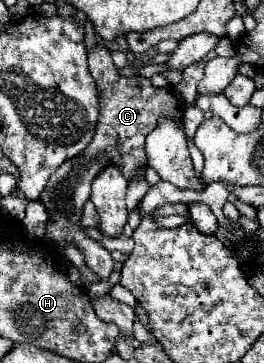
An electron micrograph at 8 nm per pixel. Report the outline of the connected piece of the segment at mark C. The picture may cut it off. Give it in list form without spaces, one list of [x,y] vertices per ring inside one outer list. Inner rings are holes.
[[[96,43],[88,51],[88,67],[100,93],[100,117],[96,125],[96,135],[82,155],[62,163],[58,171],[54,171],[54,175],[50,177],[50,181],[46,183],[40,195],[40,201],[52,213],[52,219],[46,223],[48,225],[46,239],[60,245],[74,241],[82,249],[86,257],[86,265],[98,275],[100,281],[106,281],[116,267],[110,257],[110,251],[106,251],[100,243],[88,239],[80,227],[80,213],[84,203],[90,197],[90,183],[108,163],[118,163],[122,171],[126,173],[126,179],[130,179],[132,171],[138,165],[146,163],[144,141],[146,141],[146,135],[156,127],[158,117],[160,115],[182,117],[182,105],[178,105],[172,89],[156,89],[146,77],[126,79],[118,75],[118,69],[112,63],[110,49],[104,43]]]

